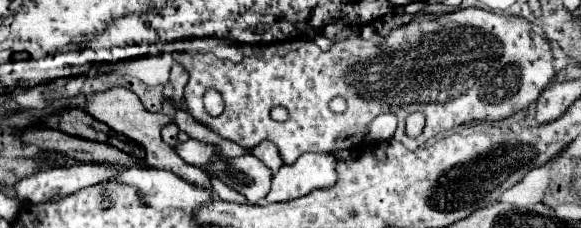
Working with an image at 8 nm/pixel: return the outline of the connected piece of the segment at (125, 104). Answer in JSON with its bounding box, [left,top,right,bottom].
[87,87,209,187]

